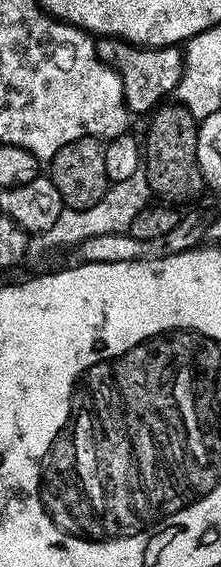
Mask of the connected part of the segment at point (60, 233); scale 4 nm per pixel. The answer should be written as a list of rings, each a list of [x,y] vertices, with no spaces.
[[[141,167],[134,170],[134,174],[130,174],[130,178],[112,184],[108,193],[94,206],[79,210],[64,207],[62,214],[58,214],[54,226],[50,226],[50,230],[39,233],[31,241],[31,251],[33,253],[48,252],[51,248],[70,248],[72,250],[77,245],[86,242],[88,238],[104,234],[127,233],[130,222],[134,222],[134,214],[138,214],[144,207],[147,207],[149,202],[148,180]]]

